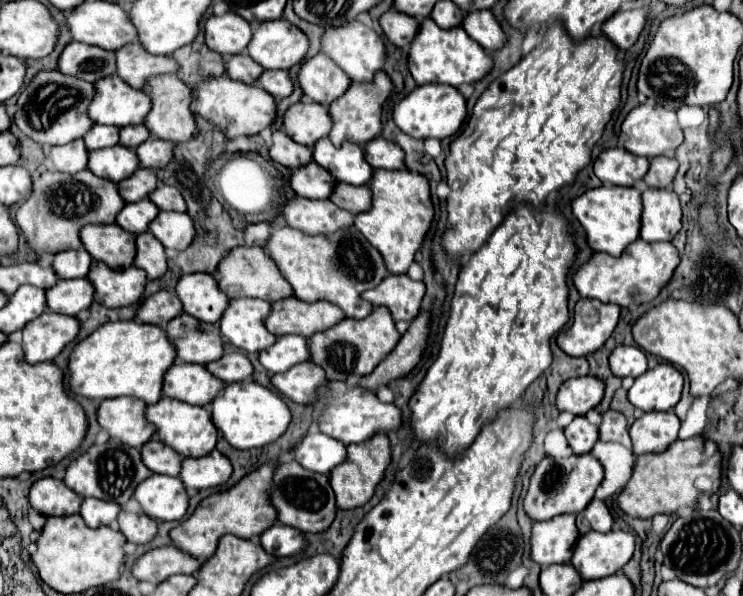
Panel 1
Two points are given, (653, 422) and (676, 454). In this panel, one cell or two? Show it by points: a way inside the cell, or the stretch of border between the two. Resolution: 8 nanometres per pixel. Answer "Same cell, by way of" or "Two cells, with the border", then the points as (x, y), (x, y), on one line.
Two cells, with the border (637, 457), (649, 453), (664, 452), (664, 450), (668, 449), (668, 446), (670, 446), (670, 444), (673, 444), (678, 439)

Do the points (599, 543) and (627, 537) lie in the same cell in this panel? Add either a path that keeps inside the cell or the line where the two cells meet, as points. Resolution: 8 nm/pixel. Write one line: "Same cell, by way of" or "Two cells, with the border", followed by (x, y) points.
Same cell, by way of (613, 537)

